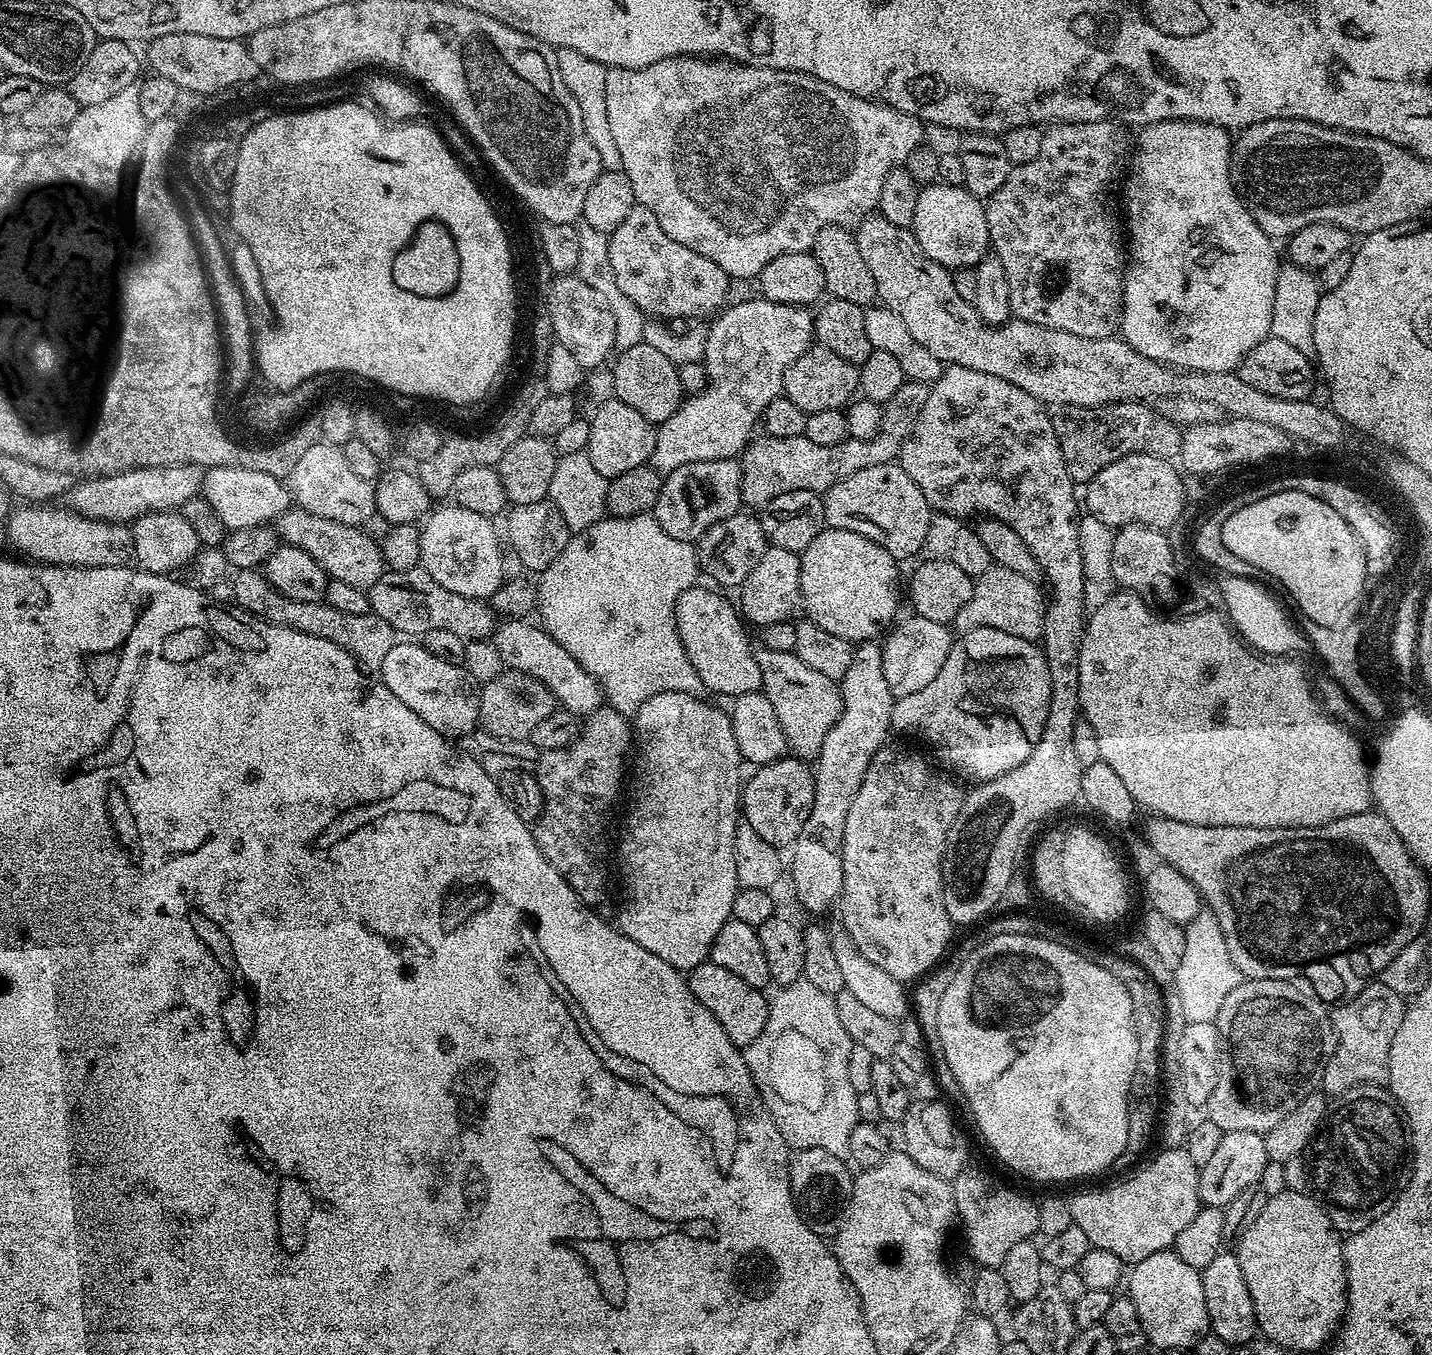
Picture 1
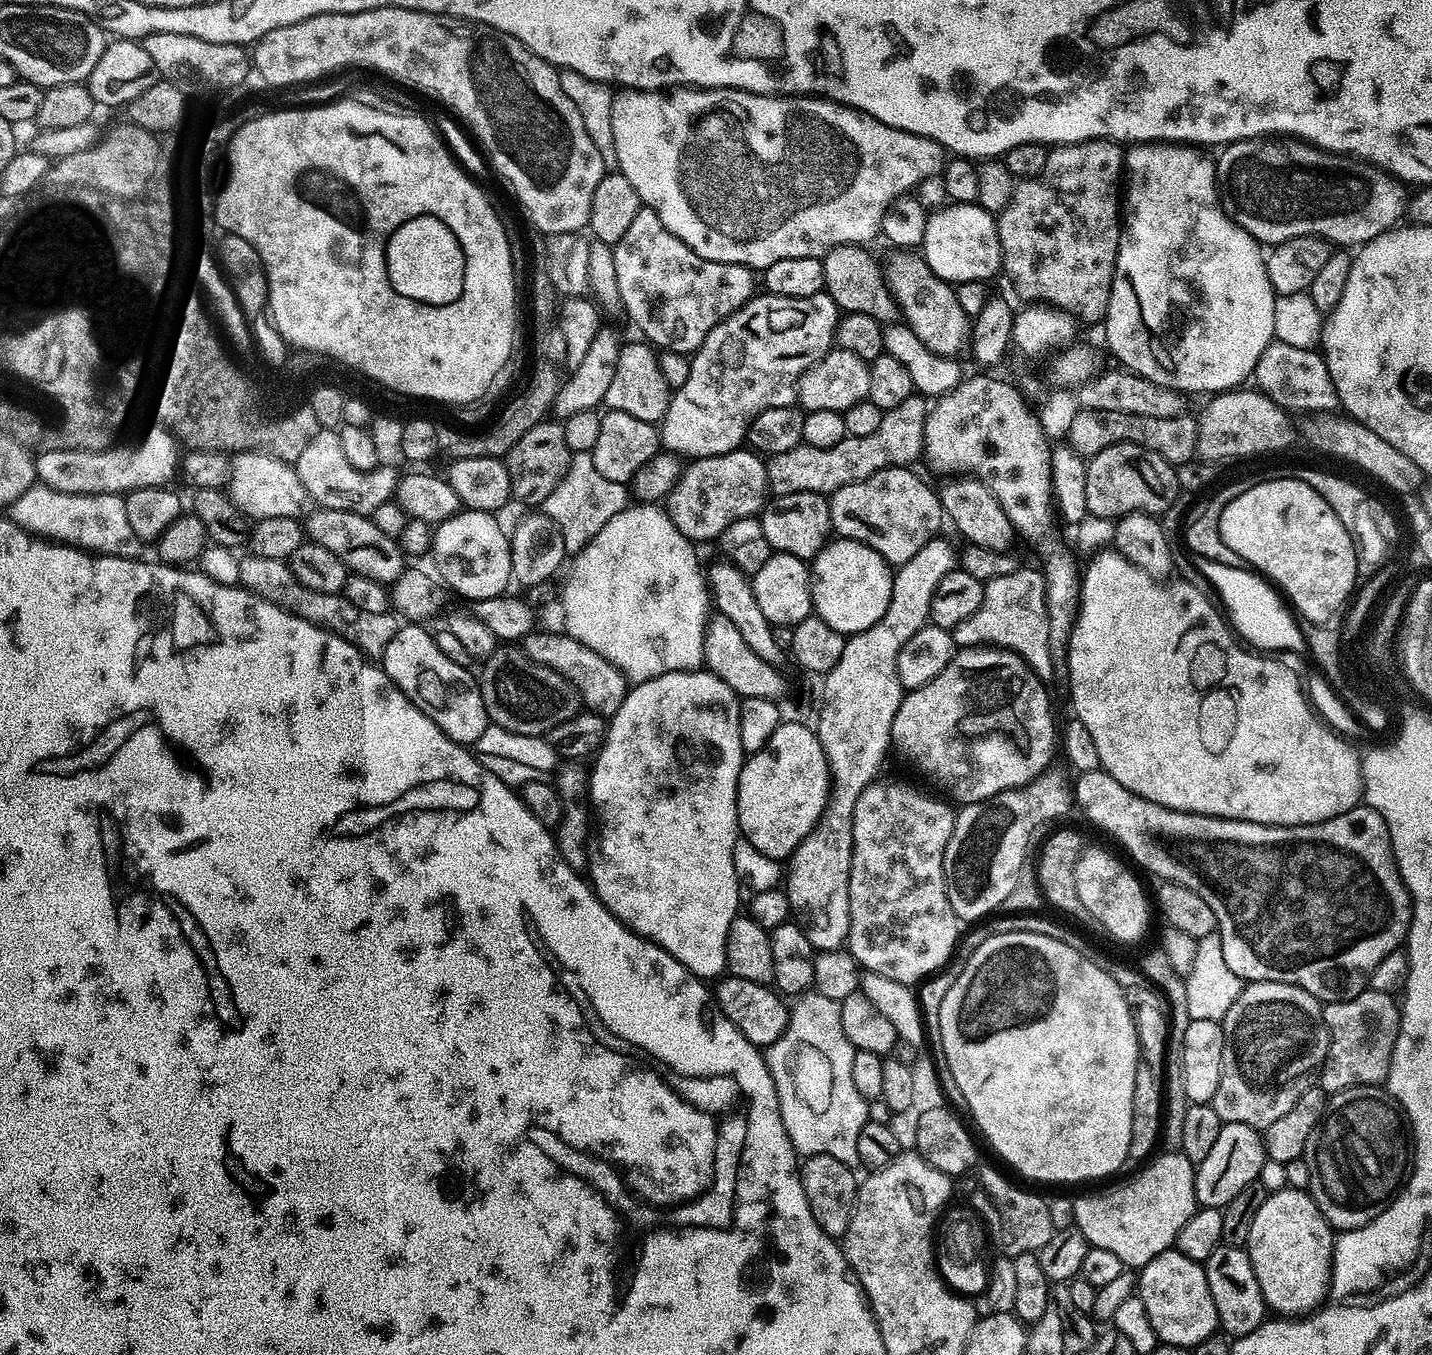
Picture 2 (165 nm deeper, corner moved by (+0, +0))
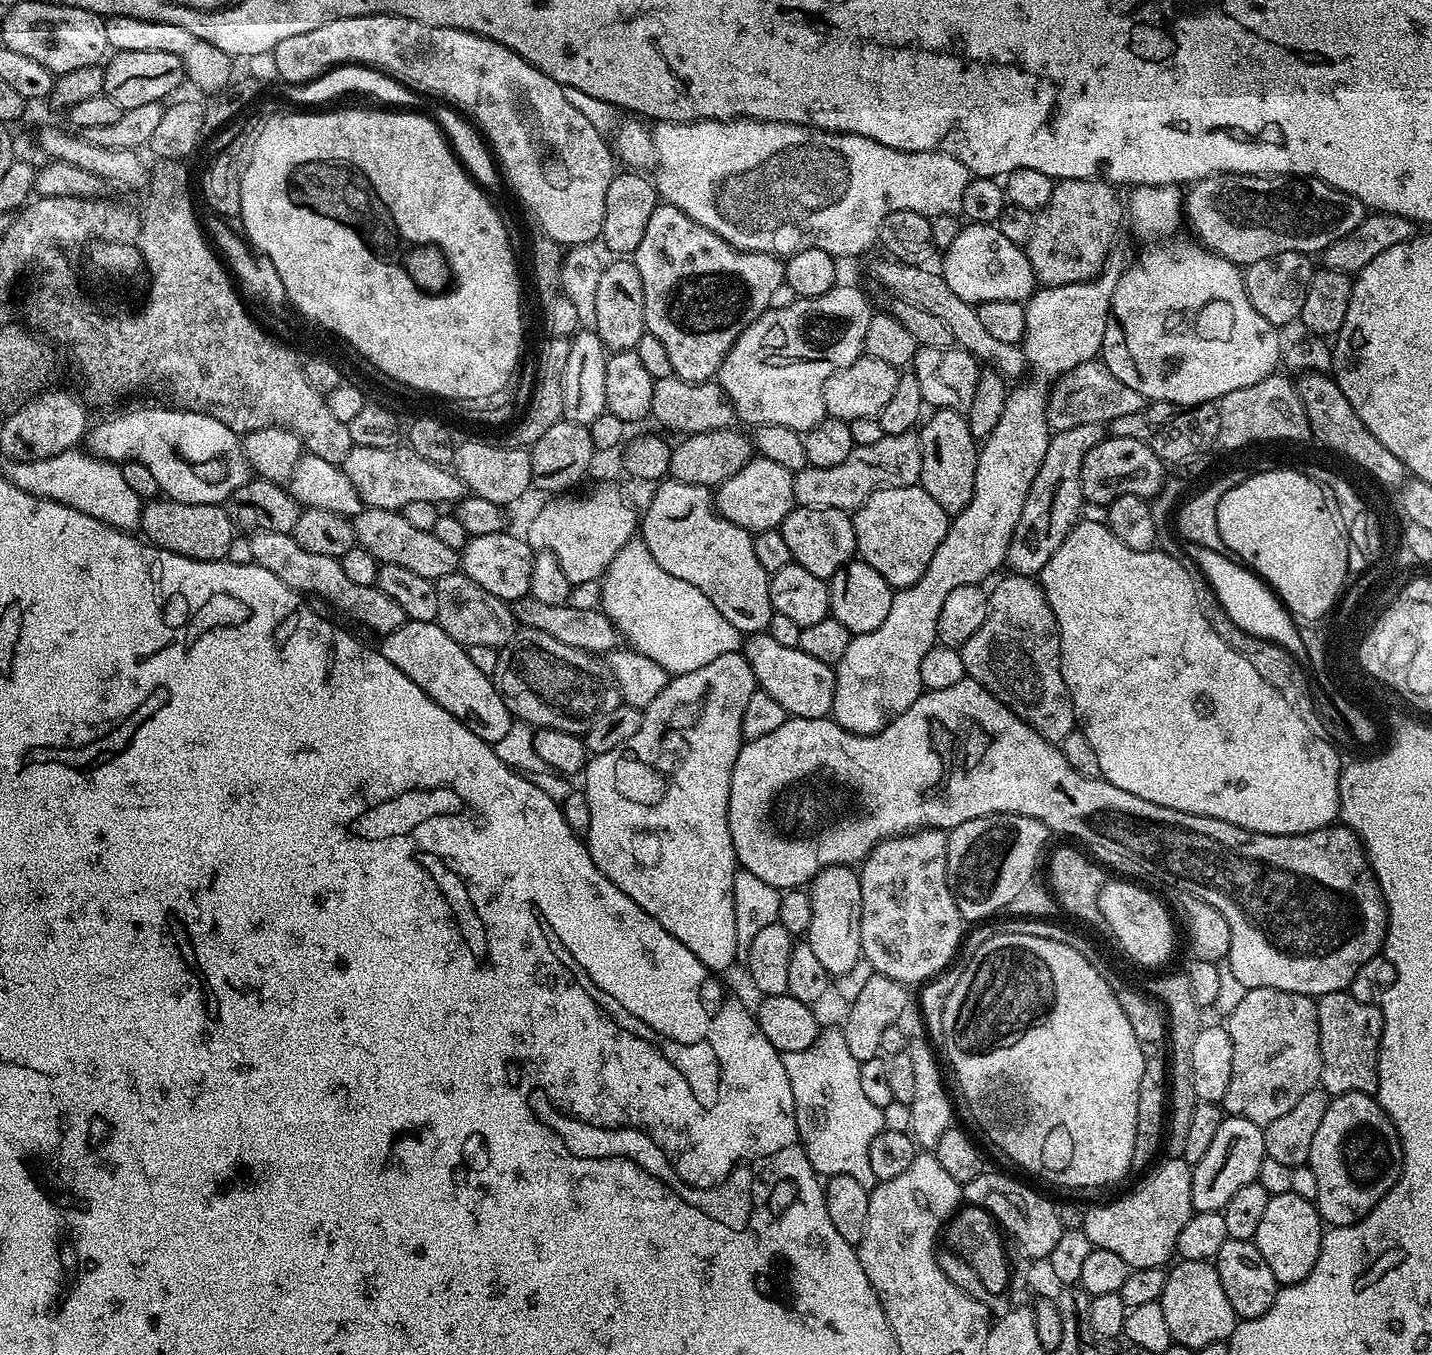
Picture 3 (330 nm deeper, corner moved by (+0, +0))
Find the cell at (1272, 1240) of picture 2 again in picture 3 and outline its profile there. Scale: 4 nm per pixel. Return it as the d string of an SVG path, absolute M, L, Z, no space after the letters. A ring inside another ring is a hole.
M1292 1191L1268 1197L1254 1243L1262 1258L1266 1258L1266 1266L1274 1270L1277 1285L1297 1284L1306 1279L1318 1262L1325 1231L1325 1225L1313 1201L1298 1198L1298 1194Z

